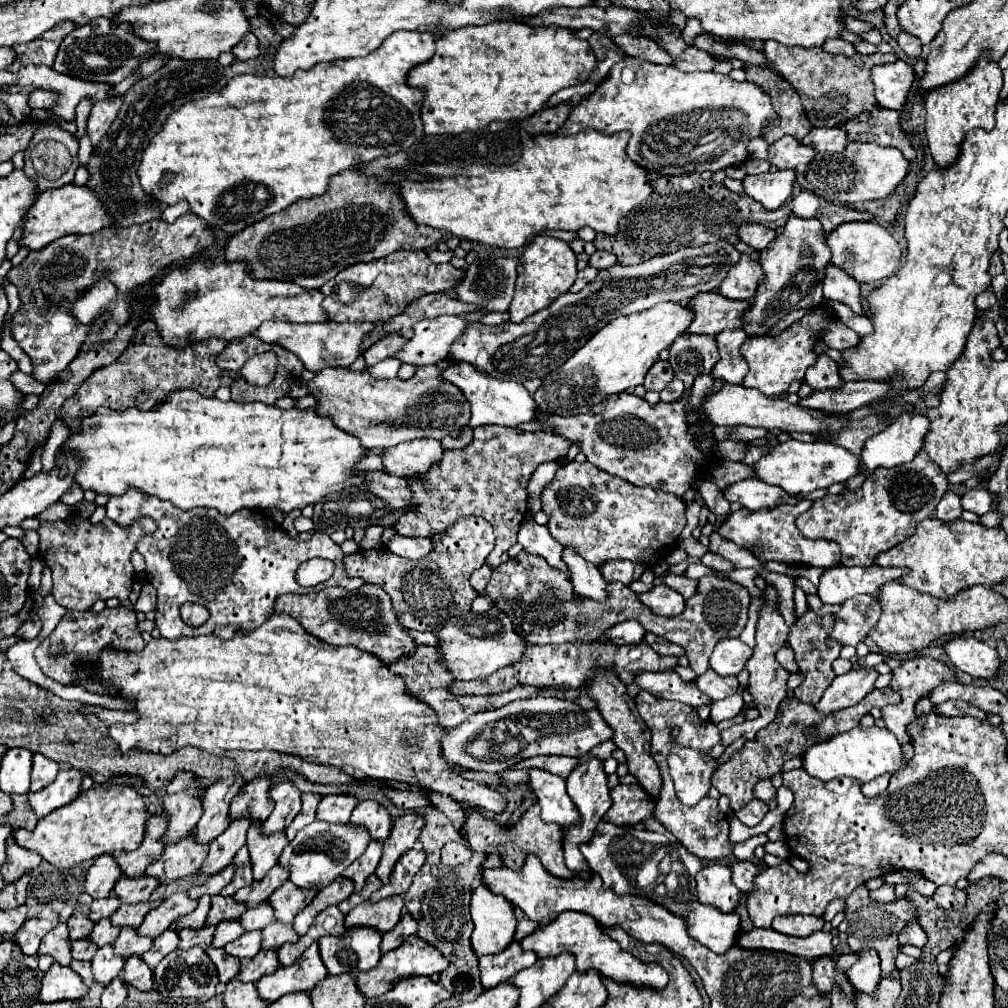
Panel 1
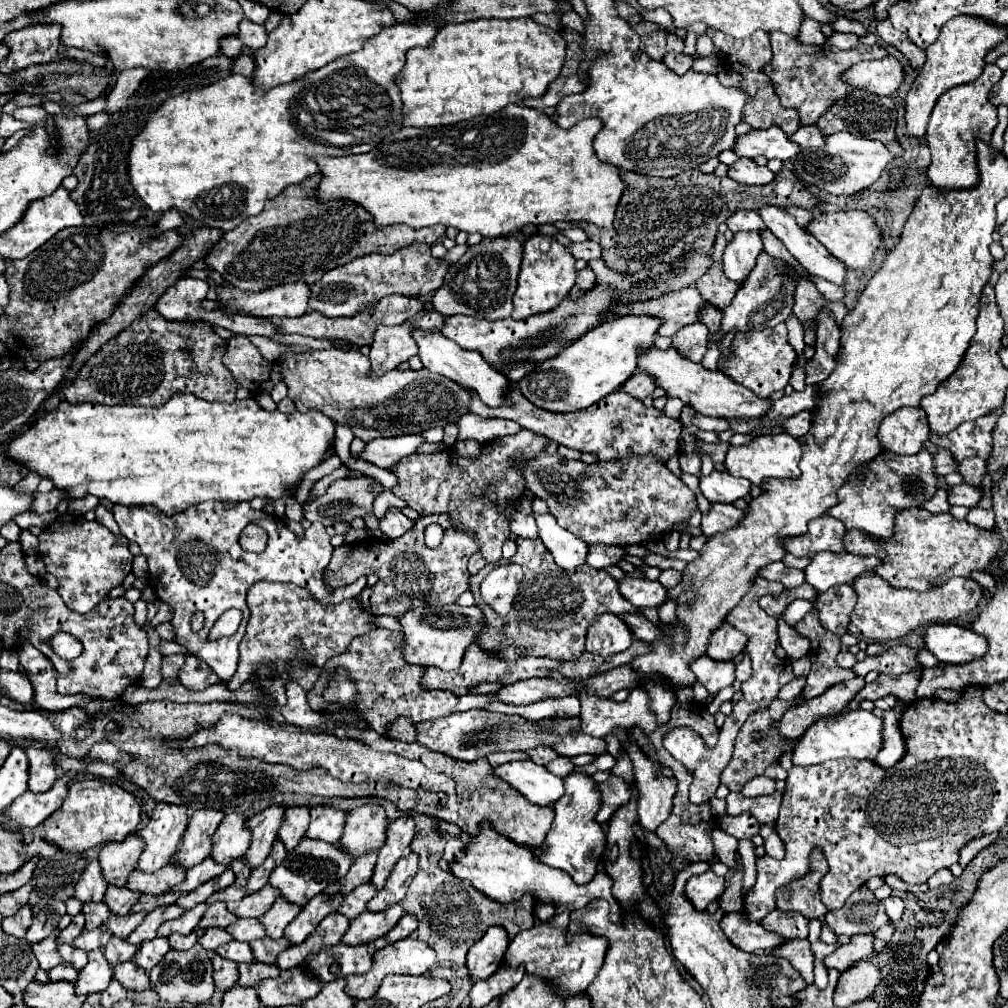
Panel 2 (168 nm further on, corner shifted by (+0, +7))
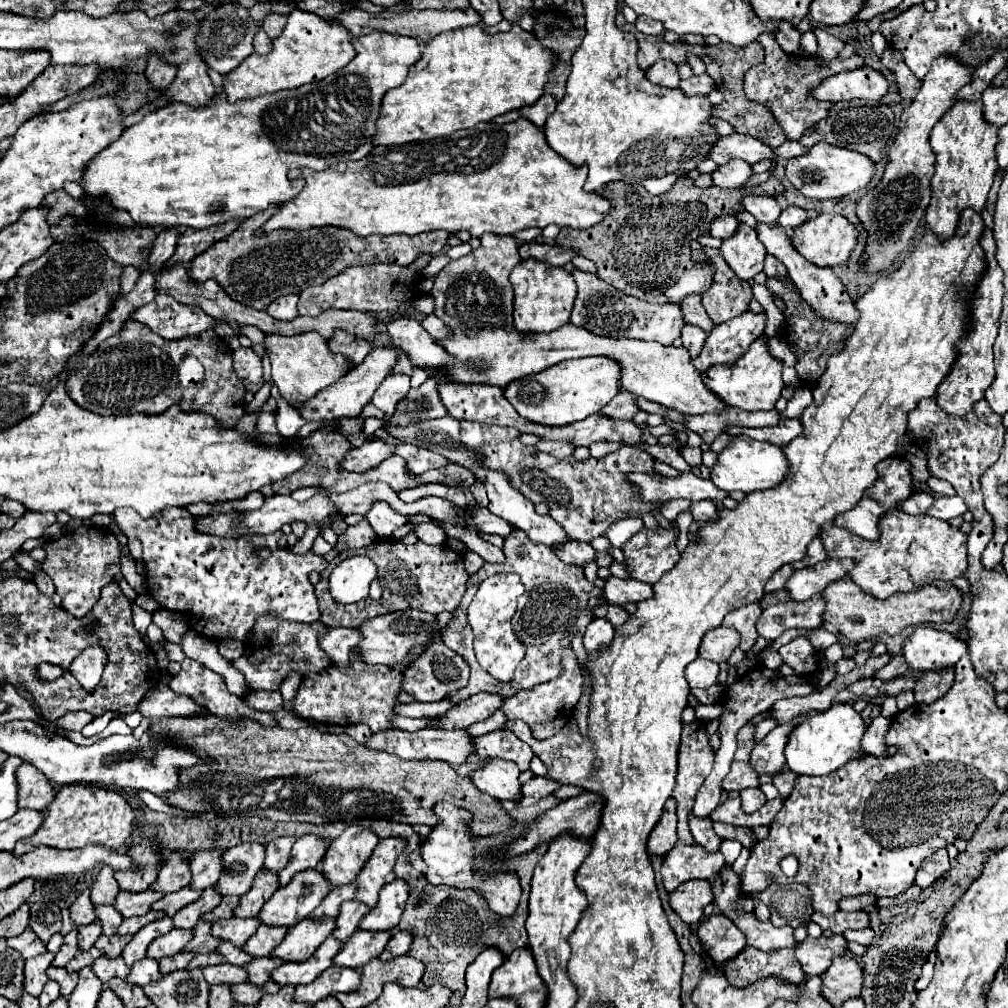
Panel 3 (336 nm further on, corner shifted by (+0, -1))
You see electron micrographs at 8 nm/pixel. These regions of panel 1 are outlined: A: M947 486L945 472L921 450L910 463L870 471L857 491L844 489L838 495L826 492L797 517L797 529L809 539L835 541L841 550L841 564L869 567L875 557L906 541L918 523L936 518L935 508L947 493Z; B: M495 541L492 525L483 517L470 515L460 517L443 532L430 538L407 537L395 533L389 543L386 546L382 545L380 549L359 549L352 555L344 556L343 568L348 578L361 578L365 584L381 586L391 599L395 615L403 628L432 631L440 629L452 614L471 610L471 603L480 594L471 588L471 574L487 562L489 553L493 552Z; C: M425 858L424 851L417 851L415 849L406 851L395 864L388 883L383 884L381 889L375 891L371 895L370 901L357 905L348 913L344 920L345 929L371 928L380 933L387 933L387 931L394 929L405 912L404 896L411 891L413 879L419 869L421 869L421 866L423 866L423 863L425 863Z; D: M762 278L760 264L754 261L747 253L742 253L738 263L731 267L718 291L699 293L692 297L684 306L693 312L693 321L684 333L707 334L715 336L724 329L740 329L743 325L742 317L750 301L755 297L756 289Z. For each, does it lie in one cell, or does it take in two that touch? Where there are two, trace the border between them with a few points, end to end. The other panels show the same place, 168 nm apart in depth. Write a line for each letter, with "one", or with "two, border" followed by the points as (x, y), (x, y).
A: one
B: two, border (430, 538), (430, 551), (425, 556), (416, 559), (399, 556), (385, 547)
C: two, border (403, 896), (392, 895), (376, 902), (369, 901)
D: two, border (717, 292), (731, 299), (749, 302)

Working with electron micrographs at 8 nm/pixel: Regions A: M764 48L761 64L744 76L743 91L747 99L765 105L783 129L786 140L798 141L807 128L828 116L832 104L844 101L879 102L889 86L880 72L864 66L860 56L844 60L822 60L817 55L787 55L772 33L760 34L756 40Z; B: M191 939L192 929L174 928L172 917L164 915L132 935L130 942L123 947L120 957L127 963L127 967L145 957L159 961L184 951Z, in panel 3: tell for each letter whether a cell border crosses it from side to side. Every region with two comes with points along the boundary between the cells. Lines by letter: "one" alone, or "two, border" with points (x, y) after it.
A: two, border (863, 64), (861, 67), (828, 75), (809, 93), (817, 100), (828, 101), (831, 104)
B: two, border (173, 928), (166, 933), (158, 935), (147, 946), (146, 956)

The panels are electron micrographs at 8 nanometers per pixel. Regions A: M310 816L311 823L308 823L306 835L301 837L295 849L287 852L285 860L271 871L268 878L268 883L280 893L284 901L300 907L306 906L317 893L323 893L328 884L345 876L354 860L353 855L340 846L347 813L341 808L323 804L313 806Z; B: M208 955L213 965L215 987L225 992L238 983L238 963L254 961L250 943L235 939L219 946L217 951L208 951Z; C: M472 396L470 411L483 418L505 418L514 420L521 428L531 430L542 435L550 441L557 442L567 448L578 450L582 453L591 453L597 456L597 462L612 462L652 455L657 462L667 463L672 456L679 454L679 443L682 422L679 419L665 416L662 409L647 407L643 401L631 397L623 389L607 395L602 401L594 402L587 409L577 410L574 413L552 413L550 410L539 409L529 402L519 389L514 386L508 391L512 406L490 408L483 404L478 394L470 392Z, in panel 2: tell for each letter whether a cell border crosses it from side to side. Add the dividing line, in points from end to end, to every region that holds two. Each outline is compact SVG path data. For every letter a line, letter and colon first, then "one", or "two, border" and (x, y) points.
A: two, border (305, 836), (322, 840), (339, 845)
B: two, border (215, 953), (226, 957), (237, 963)
C: one

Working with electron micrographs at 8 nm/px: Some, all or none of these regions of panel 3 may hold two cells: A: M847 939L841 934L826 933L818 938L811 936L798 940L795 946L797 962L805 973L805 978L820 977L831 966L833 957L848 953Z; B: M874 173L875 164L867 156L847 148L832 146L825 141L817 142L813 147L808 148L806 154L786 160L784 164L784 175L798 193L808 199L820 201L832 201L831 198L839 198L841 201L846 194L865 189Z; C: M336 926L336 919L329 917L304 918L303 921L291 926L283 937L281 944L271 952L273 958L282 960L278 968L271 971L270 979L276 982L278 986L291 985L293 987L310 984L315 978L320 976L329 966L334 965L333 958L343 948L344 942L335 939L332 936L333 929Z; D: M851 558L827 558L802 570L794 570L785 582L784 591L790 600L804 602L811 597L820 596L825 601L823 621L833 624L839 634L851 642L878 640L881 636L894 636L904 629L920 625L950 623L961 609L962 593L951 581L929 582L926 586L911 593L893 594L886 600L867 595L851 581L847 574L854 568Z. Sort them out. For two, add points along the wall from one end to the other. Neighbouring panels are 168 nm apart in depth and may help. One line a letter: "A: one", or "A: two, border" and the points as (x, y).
A: one
B: one
C: two, border (331, 935), (303, 961), (282, 962)
D: two, border (846, 577), (843, 576), (832, 581), (819, 595)

